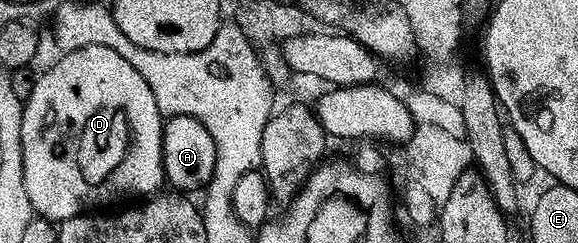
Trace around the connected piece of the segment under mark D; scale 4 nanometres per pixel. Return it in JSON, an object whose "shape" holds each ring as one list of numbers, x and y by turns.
{"shape":[[84,46,84,50,72,50,61,53,59,60,39,75,32,86,32,94,24,101,24,130,22,141,24,142,24,187,28,190,28,202,32,202,35,213,39,217,55,222,61,222,89,213,97,204,114,204,117,200,126,200,129,196,134,198,149,198,163,187,164,177,162,174,162,126,164,117,156,106,156,98,152,98,152,90,148,90,148,82,140,78,136,69,120,58,116,50,108,50,108,46]]}

